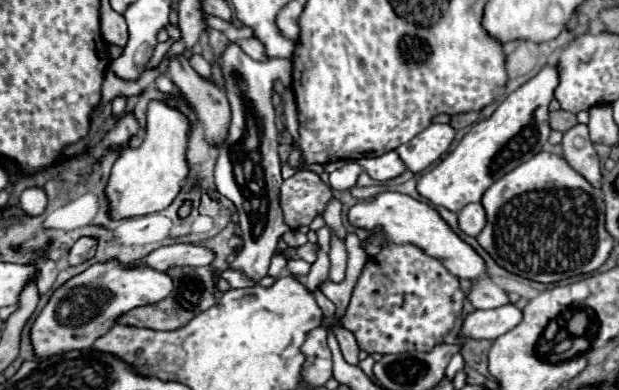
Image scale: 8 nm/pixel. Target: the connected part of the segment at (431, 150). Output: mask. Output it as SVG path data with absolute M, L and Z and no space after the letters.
M430 124L422 134L402 144L396 152L400 154L408 170L420 174L448 152L454 136L456 130L450 124Z

